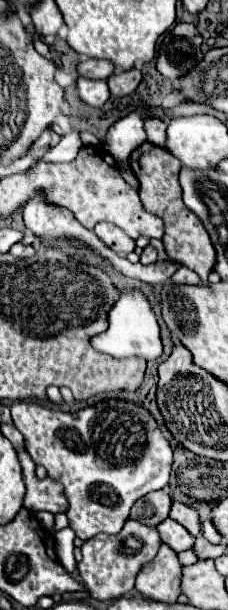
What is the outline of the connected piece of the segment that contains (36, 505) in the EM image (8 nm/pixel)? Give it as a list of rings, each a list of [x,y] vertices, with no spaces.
[[[25,449],[17,451],[17,455],[21,461],[21,469],[23,469],[23,481],[27,487],[25,507],[29,511],[49,511],[49,513],[67,511],[67,499],[63,497],[61,485],[55,481],[49,481],[49,477],[39,481],[35,477],[35,463]]]

